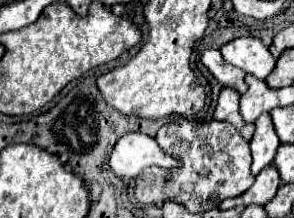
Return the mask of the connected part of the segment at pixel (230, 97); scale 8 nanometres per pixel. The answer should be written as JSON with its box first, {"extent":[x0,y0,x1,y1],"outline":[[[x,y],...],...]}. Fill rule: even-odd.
{"extent":[212,88,254,138],"outline":[[[222,88],[212,118],[214,120],[222,120],[222,122],[230,122],[244,138],[250,138],[250,130],[254,130],[254,128],[250,128],[242,120],[240,112],[238,112],[238,98],[240,98],[240,94],[234,92],[232,88]]]}

